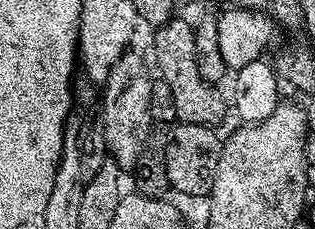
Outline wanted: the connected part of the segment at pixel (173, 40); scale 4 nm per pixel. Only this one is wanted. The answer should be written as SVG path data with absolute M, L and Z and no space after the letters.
M173 17L157 28L154 35L154 57L159 69L159 76L166 81L174 98L177 120L186 124L206 125L207 127L221 126L226 113L230 111L227 96L215 84L202 81L199 76L198 63L194 58L193 24L179 17Z

